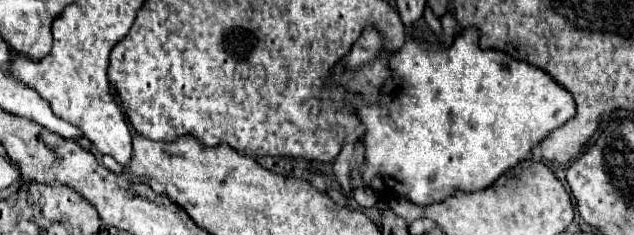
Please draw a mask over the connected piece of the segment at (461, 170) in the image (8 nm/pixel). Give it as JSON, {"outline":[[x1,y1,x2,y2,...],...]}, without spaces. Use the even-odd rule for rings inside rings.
{"outline":[[466,29,462,31,452,47,446,49,436,49,436,53,424,53,424,49,420,49,418,37,410,39,404,43,404,47,390,55,390,67,394,71,392,78,383,85,381,94,381,104,366,105,366,103,358,103,358,115,362,119,362,123,366,125,366,135,362,139,364,143,364,157,366,157,366,171,364,171,364,181,382,197,394,197,394,193,398,197,406,197,408,201,416,203,416,205,432,205,432,203,440,203,446,197,454,195,456,191,478,191,488,187,490,183,494,183,502,173,506,173,508,169,512,169,514,165,518,165,520,161,524,161,532,147,538,145,542,139,546,139,554,129,562,127,568,119,572,119,576,115,576,103,574,97,562,87,558,85,548,73,540,71,538,67,524,63,524,61,516,61,510,55,502,53,502,51,484,51,478,45,478,31,476,29]]}

